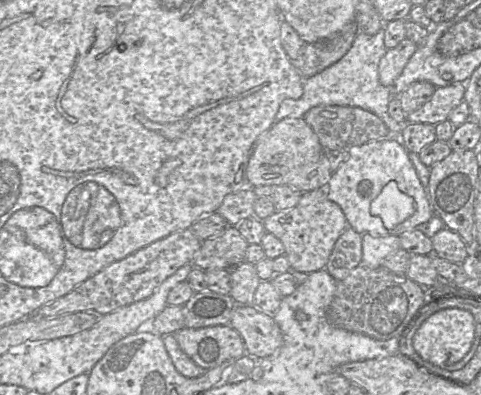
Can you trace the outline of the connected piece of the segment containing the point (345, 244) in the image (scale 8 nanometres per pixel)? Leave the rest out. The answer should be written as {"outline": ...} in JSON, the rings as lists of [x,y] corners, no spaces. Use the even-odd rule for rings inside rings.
{"outline":[[[347,227],[336,241],[325,269],[336,281],[341,281],[361,261],[362,235]]]}

